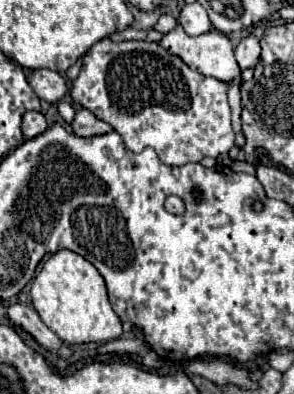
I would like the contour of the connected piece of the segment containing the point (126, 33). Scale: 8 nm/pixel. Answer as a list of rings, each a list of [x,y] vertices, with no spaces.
[[[131,27],[127,28],[122,32],[116,32],[112,34],[109,38],[115,42],[117,41],[128,41],[128,40],[145,40],[147,32],[142,30],[135,30]]]

